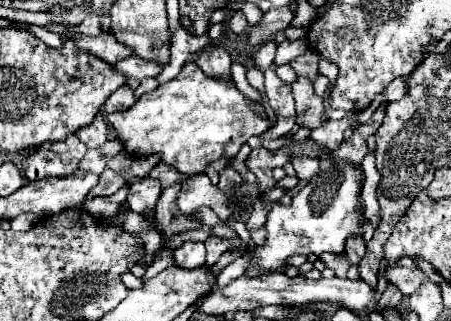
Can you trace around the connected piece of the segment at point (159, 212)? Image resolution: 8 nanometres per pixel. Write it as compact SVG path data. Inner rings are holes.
M177 183L166 188L157 203L155 218L159 223L159 229L165 232L165 237L179 235L189 229L199 229L199 221L185 217L176 205L176 196L179 193L182 184Z

